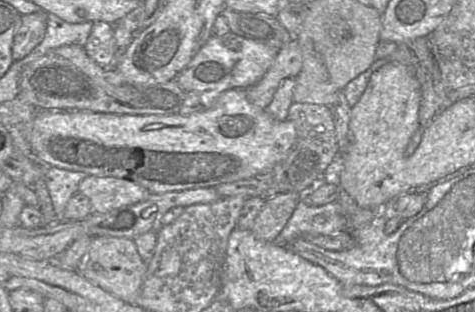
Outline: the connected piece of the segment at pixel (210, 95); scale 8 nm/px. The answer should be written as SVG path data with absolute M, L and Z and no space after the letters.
M231 32L221 37L211 36L175 80L187 93L198 92L208 109L222 92L246 89L260 81L271 67L277 53L278 50L275 48Z

